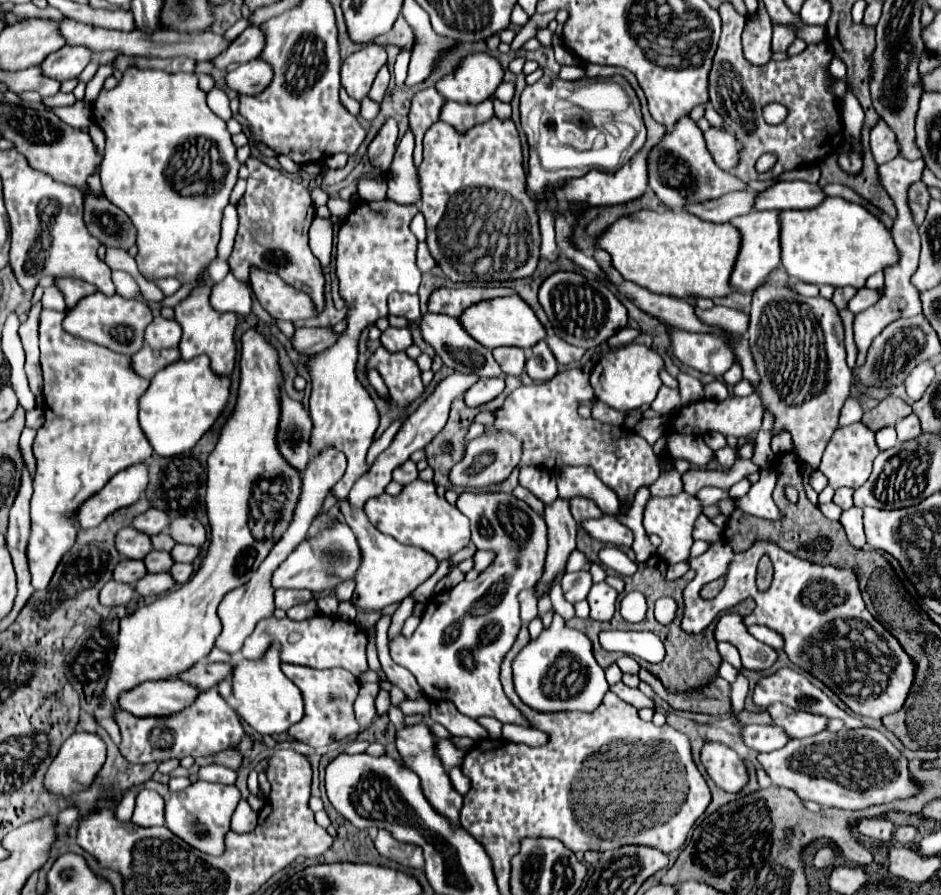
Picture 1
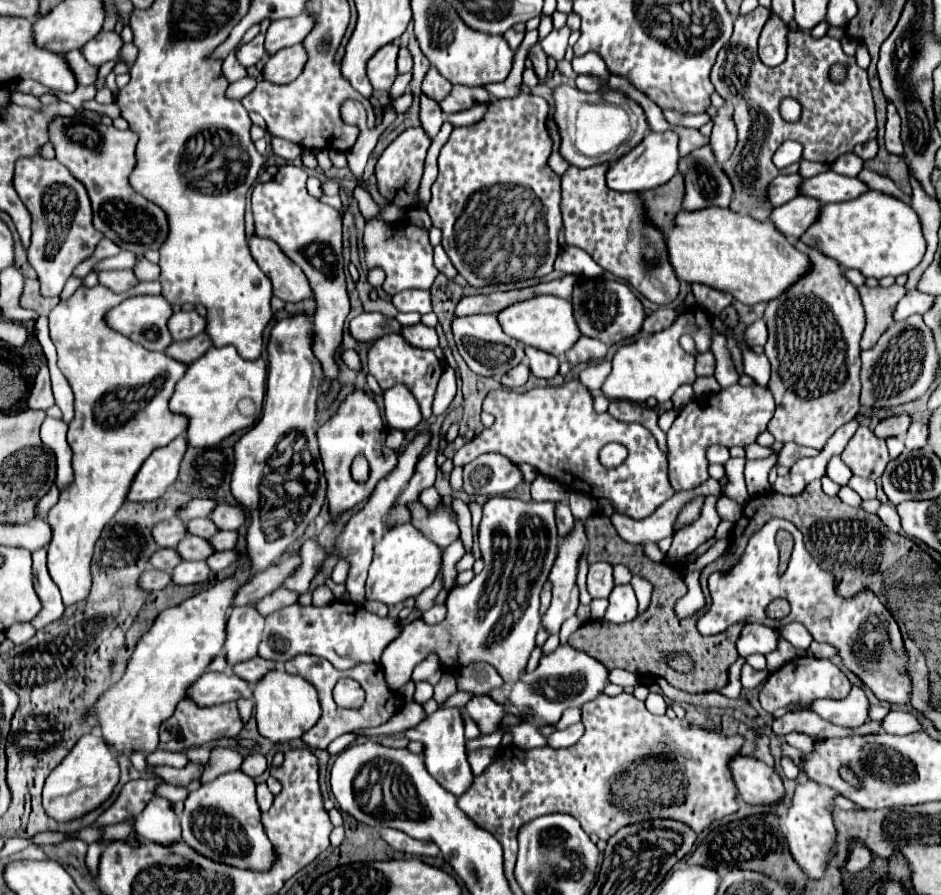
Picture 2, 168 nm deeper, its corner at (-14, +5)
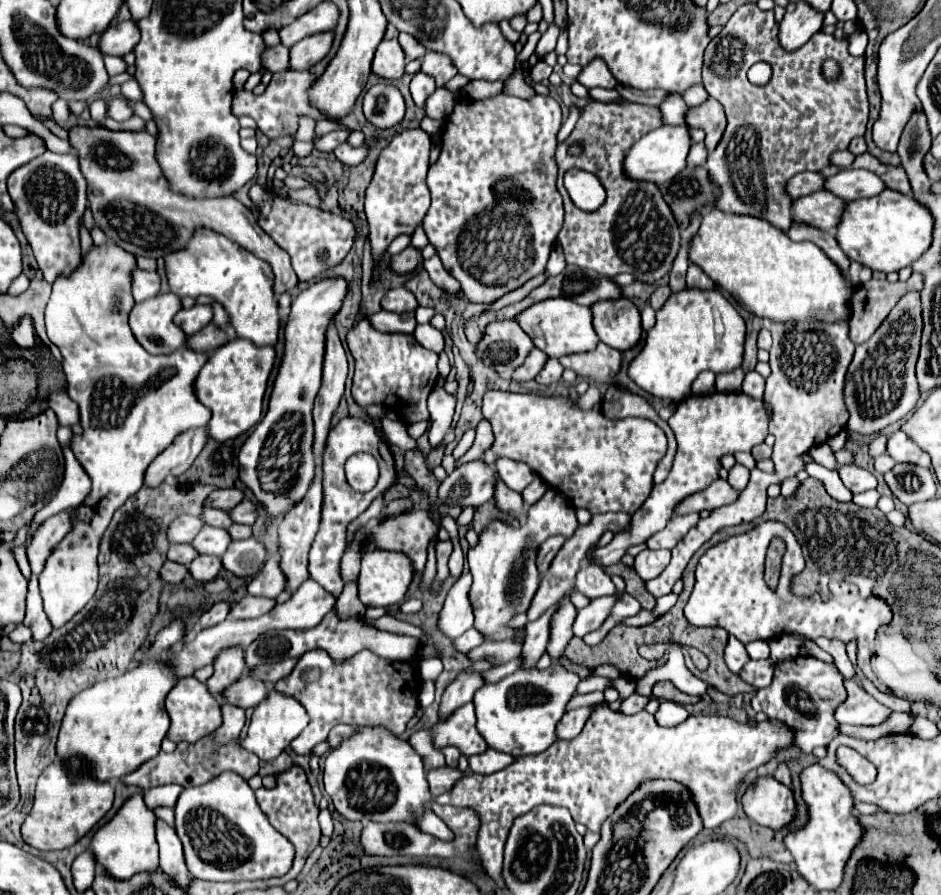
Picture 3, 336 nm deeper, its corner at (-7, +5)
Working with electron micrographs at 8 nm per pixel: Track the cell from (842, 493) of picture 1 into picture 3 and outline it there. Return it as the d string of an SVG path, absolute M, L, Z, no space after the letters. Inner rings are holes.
M844 464L838 468L838 474L844 482L844 486L852 492L852 494L860 494L866 492L870 488L876 488L876 476L856 464Z

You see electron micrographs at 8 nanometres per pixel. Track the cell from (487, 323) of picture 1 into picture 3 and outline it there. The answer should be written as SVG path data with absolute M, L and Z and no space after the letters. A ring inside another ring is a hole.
M552 298L530 306L528 310L524 310L524 314L520 314L518 322L520 326L524 326L524 330L528 330L528 334L532 334L532 338L536 340L536 348L544 350L550 358L592 352L600 344L600 338L592 324L592 308L580 306L568 298Z

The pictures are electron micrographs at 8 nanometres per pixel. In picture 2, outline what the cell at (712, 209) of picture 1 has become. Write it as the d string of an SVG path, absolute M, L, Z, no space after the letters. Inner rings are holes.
M795 174L795 176L777 176L777 178L771 182L769 190L767 190L767 198L765 198L767 204L769 204L771 208L777 208L777 206L789 202L791 198L795 198L795 196L797 196L795 190L797 190L797 186L799 186L801 180L803 180L803 178L801 178L799 174Z

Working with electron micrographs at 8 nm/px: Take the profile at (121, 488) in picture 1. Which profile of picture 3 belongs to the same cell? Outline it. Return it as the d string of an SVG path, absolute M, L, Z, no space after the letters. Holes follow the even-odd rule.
M192 428L182 432L148 468L146 486L158 486L168 474L180 476L186 472L196 456L202 452L206 442L210 440L208 428Z

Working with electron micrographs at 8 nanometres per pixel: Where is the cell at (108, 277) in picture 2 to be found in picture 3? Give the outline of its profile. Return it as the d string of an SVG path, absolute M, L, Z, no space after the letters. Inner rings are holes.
M136 270L132 274L132 294L136 302L144 302L148 298L154 298L160 294L160 284L162 278L158 272L148 272L148 270Z

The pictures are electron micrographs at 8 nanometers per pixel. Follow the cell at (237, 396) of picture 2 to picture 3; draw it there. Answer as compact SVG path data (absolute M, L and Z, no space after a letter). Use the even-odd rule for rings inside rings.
M236 338L226 342L220 350L210 354L210 360L204 364L204 368L200 370L198 378L196 378L196 396L200 398L200 402L204 406L208 406L212 410L212 420L208 424L210 436L214 440L230 440L236 438L244 432L248 432L252 426L256 426L262 420L262 410L264 410L264 394L268 388L268 378L270 372L274 368L274 360L276 360L276 350L274 346L256 346L244 338Z

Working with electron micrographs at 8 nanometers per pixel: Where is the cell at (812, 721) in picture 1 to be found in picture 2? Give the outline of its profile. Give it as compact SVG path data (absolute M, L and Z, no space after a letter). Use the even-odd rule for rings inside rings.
M853 688L851 694L845 700L815 700L809 706L799 706L799 704L791 704L787 708L783 708L785 712L793 712L793 710L809 710L819 714L823 720L835 724L835 726L843 726L843 728L857 728L861 724L867 722L867 714L869 714L869 702L867 696L861 688Z

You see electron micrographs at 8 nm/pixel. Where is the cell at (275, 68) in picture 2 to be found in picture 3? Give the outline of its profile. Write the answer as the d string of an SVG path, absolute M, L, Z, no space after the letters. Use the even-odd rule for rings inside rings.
M320 32L312 34L300 42L296 42L292 50L292 68L294 70L308 70L316 62L320 62L332 48L334 32Z

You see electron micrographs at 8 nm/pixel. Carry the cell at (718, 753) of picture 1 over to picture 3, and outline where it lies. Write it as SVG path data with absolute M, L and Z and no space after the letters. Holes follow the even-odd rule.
M772 776L758 778L742 796L742 806L750 820L776 832L788 828L796 816L792 790Z

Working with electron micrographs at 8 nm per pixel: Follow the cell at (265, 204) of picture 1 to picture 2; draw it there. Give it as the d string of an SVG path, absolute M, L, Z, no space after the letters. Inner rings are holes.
M291 162L281 164L277 174L263 186L255 186L251 194L251 210L255 218L255 234L279 244L281 252L295 262L309 278L317 308L313 314L313 354L323 364L325 380L337 378L337 348L343 336L343 322L349 314L349 296L343 272L341 218L337 210L309 196L305 188L307 172Z

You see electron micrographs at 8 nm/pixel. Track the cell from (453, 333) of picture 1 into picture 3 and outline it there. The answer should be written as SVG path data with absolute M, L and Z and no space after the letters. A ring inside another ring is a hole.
M508 320L490 324L480 346L476 346L476 352L486 364L492 364L502 378L510 378L512 372L524 364L532 348L532 338L520 328L518 322Z

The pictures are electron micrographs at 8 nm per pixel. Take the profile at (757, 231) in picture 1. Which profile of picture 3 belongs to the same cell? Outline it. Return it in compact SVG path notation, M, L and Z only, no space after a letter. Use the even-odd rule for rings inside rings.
M820 190L794 200L792 214L796 222L808 222L810 226L834 234L844 214L844 208L846 208L846 200L838 198L828 190Z

